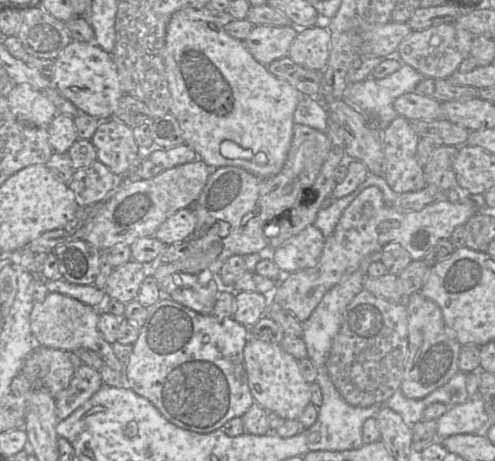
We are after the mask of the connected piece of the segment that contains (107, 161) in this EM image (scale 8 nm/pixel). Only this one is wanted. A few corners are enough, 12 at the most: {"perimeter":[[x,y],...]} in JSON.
{"perimeter":[[100,120],[97,159],[124,175],[139,154],[133,128]]}

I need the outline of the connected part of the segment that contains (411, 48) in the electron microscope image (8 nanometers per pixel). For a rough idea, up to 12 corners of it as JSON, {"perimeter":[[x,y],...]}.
{"perimeter":[[456,23],[411,31],[396,56],[423,78],[449,78],[474,36]]}

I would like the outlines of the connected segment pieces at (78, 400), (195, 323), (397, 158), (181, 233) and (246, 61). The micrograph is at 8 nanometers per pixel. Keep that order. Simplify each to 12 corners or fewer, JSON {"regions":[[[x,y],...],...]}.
{"regions":[[[82,363],[54,396],[65,420],[103,386],[98,370]],[[163,295],[124,366],[176,426],[255,403],[249,328]],[[399,115],[382,131],[384,178],[397,193],[427,185],[419,140]],[[183,208],[153,236],[167,246],[193,235],[197,216]],[[209,5],[173,13],[170,114],[212,169],[281,171],[304,94]]]}

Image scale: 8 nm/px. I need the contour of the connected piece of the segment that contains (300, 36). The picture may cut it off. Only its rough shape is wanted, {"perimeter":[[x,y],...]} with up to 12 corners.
{"perimeter":[[298,29],[288,57],[306,69],[323,71],[329,31]]}

